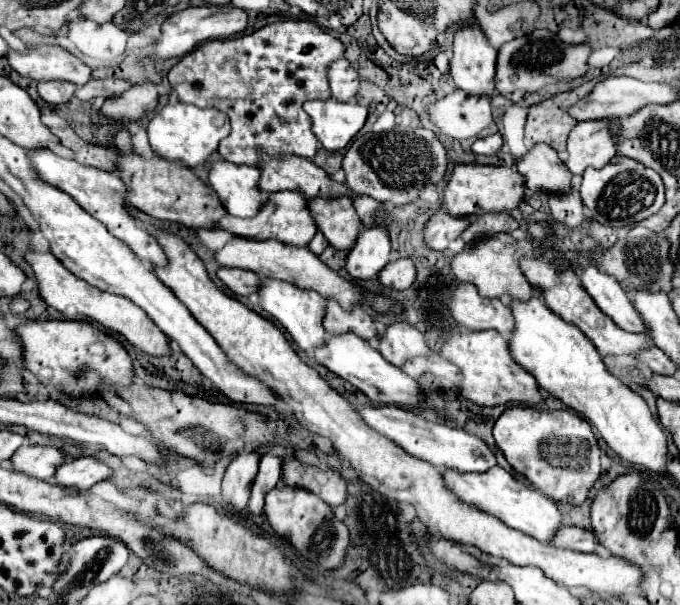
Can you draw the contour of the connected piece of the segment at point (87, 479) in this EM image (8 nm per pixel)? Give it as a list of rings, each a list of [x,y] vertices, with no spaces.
[[[77,458],[61,464],[55,472],[55,480],[63,488],[89,490],[95,482],[105,480],[111,474],[111,468],[95,458]]]

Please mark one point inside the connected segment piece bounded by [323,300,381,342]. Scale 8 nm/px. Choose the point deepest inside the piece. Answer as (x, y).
(337, 321)

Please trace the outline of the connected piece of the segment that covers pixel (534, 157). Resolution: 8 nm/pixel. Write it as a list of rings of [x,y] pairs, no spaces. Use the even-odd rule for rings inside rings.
[[[537,144],[531,152],[527,152],[517,162],[517,170],[531,190],[545,190],[549,194],[561,194],[571,190],[573,174],[569,174],[565,162],[547,144]]]

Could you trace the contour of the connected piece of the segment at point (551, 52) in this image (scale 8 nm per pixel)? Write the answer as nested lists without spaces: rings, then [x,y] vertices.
[[[533,30],[527,36],[515,38],[501,46],[497,54],[497,76],[495,76],[495,88],[499,94],[507,96],[515,90],[525,92],[537,92],[545,88],[547,84],[559,82],[563,78],[577,78],[587,72],[587,58],[591,54],[591,48],[587,44],[569,46],[563,44],[557,34],[549,30]]]

